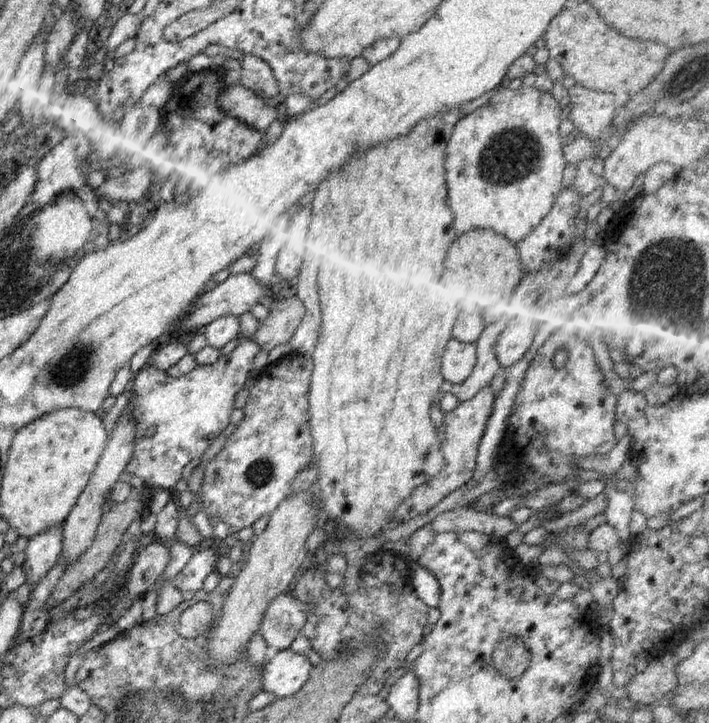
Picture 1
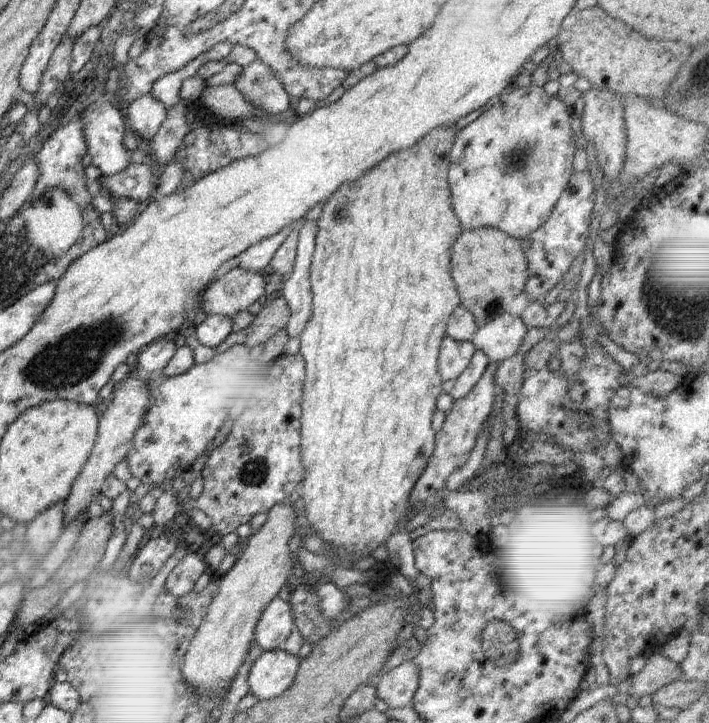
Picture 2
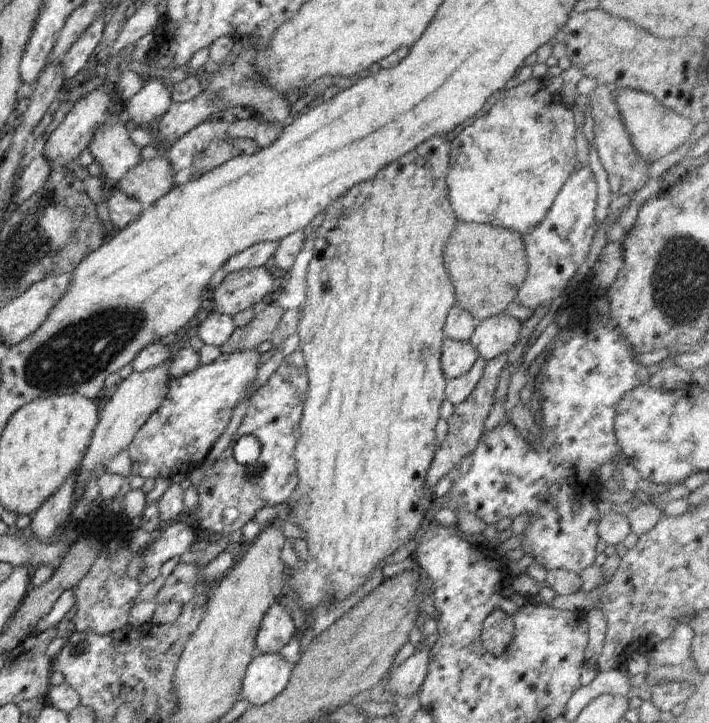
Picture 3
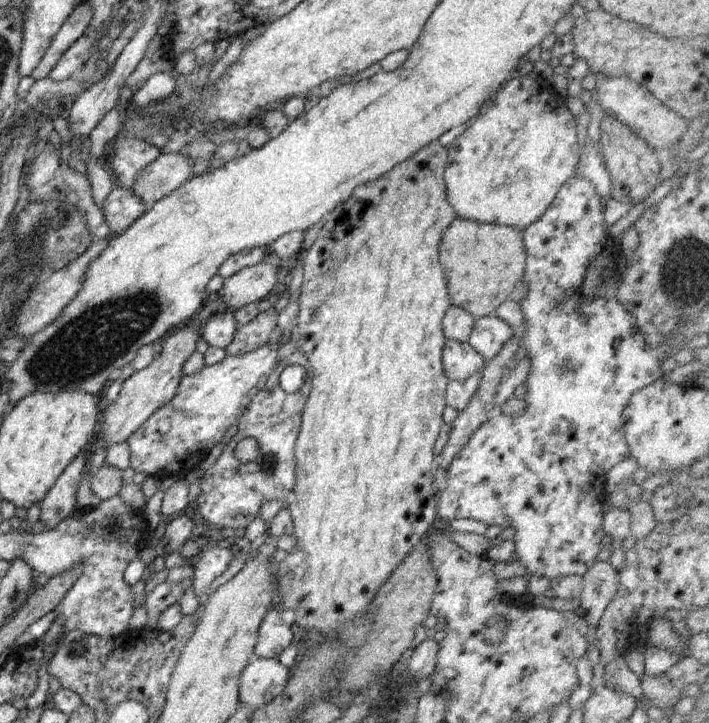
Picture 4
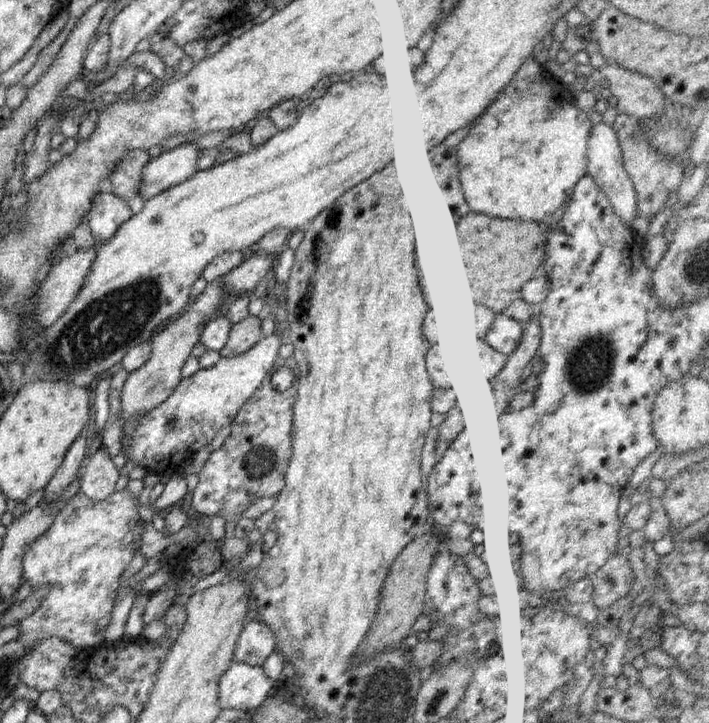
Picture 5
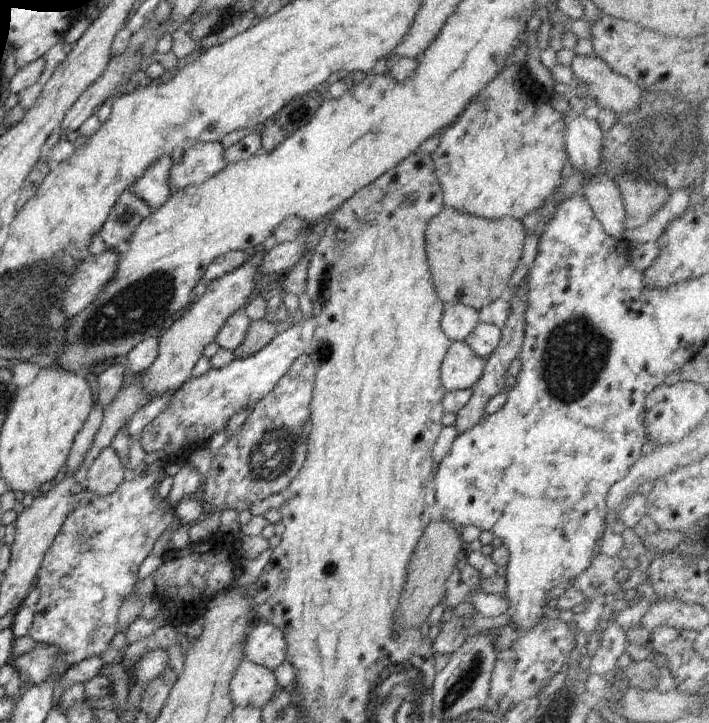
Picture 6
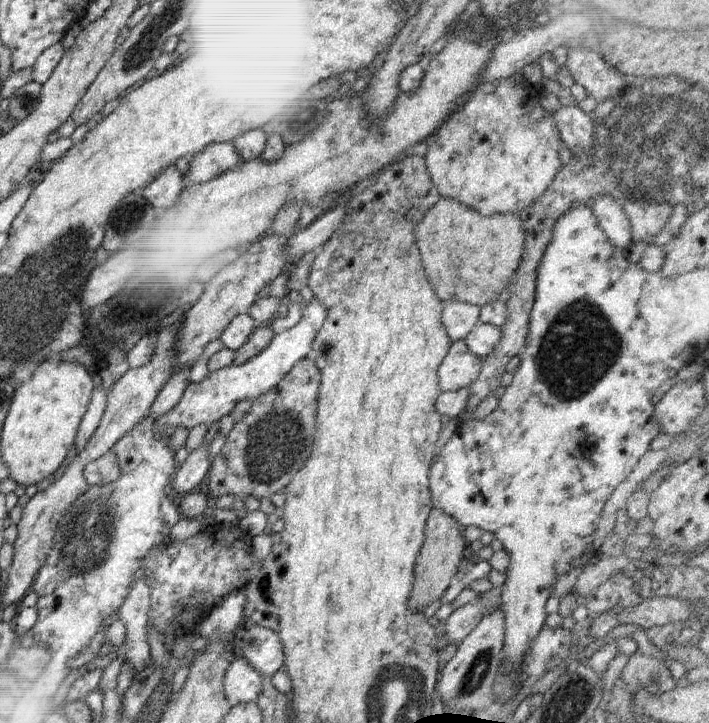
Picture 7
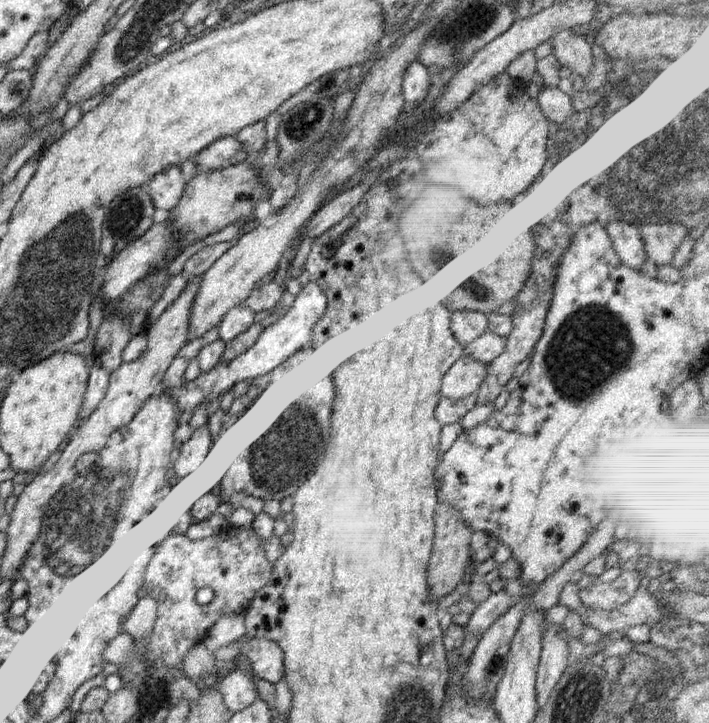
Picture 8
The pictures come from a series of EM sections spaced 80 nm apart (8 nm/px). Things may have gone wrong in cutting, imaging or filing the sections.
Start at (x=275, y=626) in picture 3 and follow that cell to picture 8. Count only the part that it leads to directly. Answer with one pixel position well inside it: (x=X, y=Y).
(x=266, y=657)

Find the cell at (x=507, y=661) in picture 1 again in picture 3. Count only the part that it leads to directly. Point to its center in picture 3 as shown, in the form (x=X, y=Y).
(x=498, y=633)

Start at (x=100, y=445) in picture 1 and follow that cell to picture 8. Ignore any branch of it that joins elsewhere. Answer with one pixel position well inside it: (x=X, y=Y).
(x=41, y=406)

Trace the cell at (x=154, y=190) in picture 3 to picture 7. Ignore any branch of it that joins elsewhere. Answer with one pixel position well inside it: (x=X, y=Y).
(x=207, y=165)

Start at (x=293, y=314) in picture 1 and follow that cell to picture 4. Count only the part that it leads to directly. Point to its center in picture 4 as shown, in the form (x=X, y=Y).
(x=255, y=335)

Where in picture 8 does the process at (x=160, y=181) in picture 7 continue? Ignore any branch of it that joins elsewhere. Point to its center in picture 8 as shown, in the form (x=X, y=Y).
(x=165, y=189)

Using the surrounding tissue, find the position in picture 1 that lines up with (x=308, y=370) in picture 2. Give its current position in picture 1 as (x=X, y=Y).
(x=315, y=373)

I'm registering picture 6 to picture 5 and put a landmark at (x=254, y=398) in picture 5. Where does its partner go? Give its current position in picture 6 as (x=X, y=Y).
(x=264, y=397)

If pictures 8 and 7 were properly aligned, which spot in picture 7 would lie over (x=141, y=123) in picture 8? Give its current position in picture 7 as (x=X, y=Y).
(x=149, y=132)

